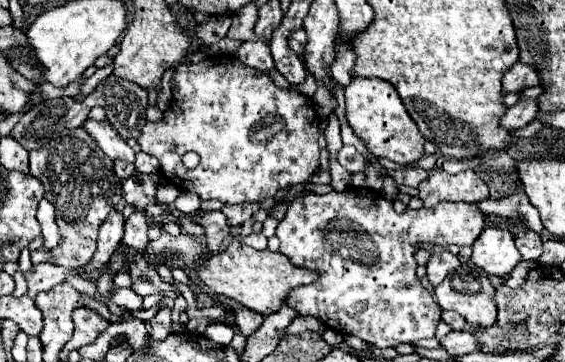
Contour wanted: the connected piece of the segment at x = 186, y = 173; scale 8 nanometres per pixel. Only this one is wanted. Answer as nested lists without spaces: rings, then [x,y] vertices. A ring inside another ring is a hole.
[[[234,55],[210,57],[198,65],[180,63],[174,67],[172,75],[174,97],[172,105],[164,111],[162,121],[146,123],[138,143],[144,153],[160,161],[160,171],[178,189],[196,193],[202,201],[218,199],[222,203],[238,205],[246,201],[260,203],[274,197],[278,189],[294,183],[306,183],[320,167],[318,149],[318,115],[314,101],[298,91],[278,89],[270,75],[246,67]],[[196,151],[200,155],[200,165],[196,169],[186,169],[182,163],[184,153]]]

